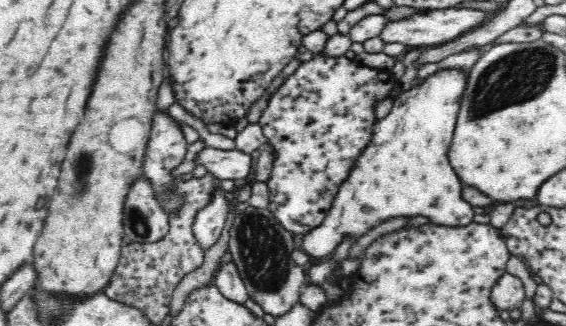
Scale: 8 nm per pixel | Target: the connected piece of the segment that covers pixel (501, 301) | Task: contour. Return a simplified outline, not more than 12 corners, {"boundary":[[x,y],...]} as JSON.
{"boundary":[[505,272],[493,286],[496,310],[519,310],[524,284]]}

